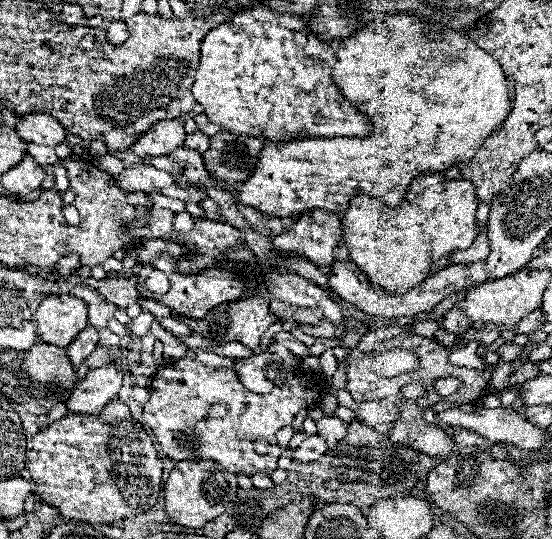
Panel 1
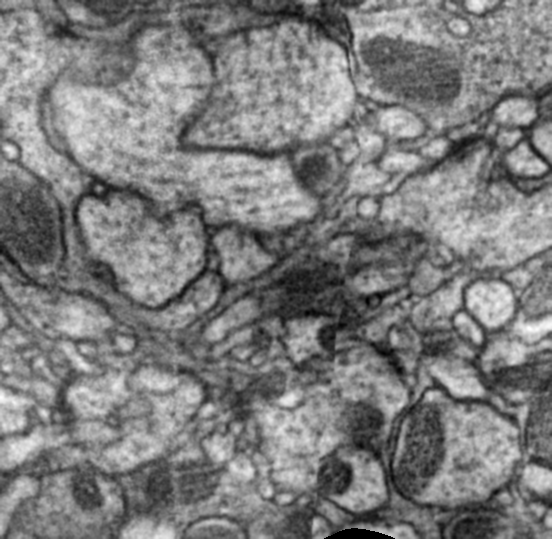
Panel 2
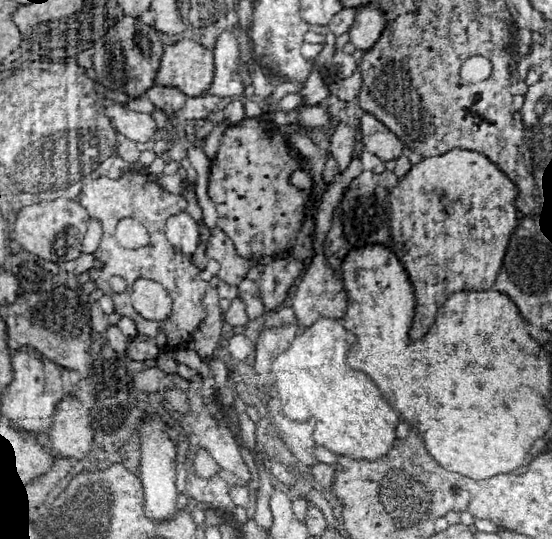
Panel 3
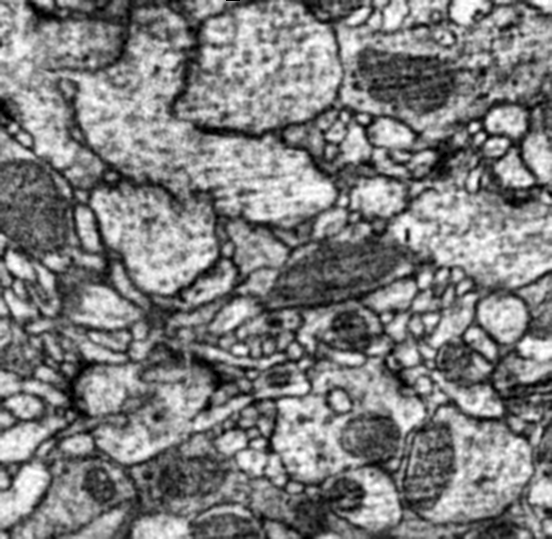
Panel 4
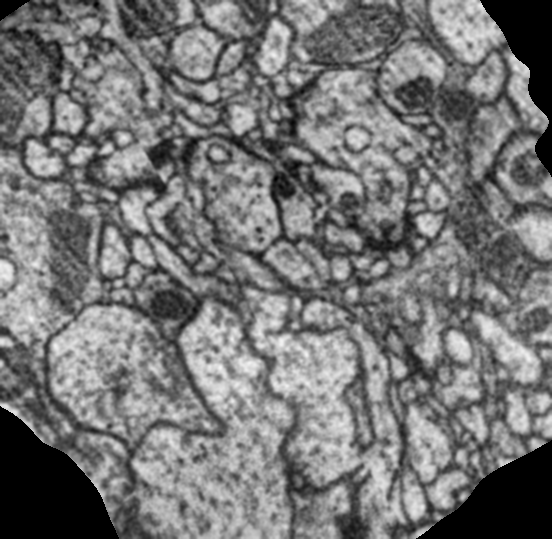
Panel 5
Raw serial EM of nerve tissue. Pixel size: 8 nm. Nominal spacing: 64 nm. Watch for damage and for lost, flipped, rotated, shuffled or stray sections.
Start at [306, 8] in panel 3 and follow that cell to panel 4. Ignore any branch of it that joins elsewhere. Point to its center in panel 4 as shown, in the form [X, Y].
[511, 172]

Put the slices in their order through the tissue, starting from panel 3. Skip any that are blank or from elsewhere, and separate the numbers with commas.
3, 5, 1, 2, 4

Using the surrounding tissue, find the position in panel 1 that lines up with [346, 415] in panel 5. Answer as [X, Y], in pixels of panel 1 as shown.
[446, 250]

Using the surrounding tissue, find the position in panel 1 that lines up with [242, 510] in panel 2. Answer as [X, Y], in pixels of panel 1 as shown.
[309, 496]

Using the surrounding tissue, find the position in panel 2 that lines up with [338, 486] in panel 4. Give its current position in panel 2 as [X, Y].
[326, 470]

